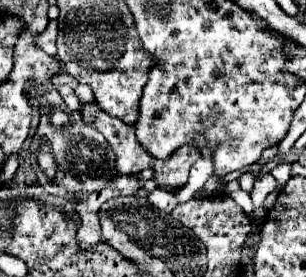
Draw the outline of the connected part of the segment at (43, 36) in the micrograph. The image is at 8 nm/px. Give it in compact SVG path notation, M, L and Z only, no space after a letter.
M50 20L48 21L48 25L46 25L46 29L34 39L37 47L48 55L56 55L57 53L57 37L58 37L58 21Z

